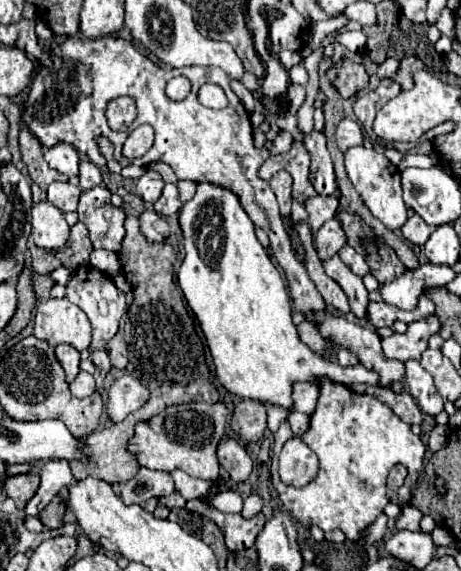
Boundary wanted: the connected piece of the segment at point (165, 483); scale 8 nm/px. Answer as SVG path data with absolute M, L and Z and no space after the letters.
M141 467L137 475L123 485L121 499L123 503L131 505L131 503L143 503L151 497L167 497L173 491L175 487L173 487L173 479L169 473Z

